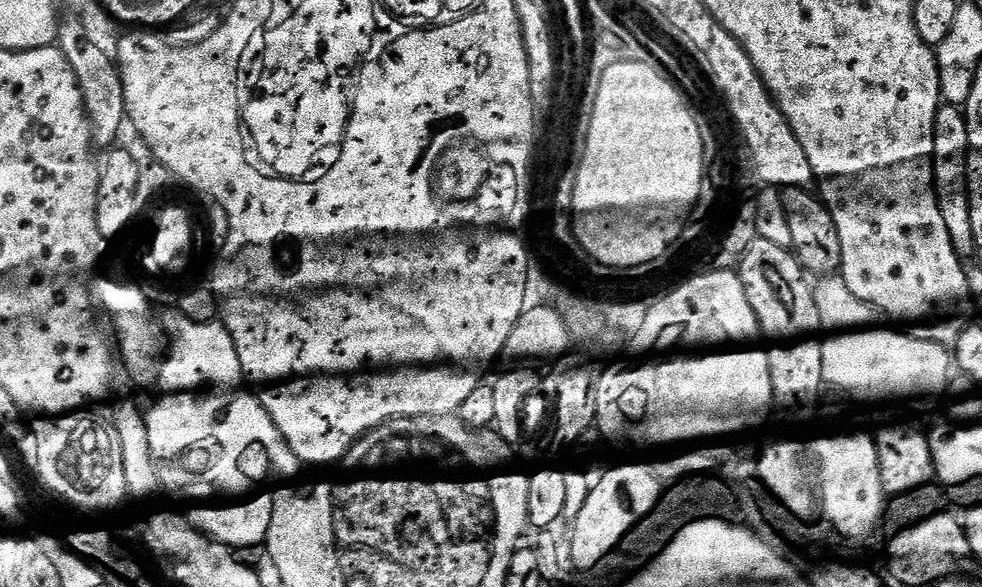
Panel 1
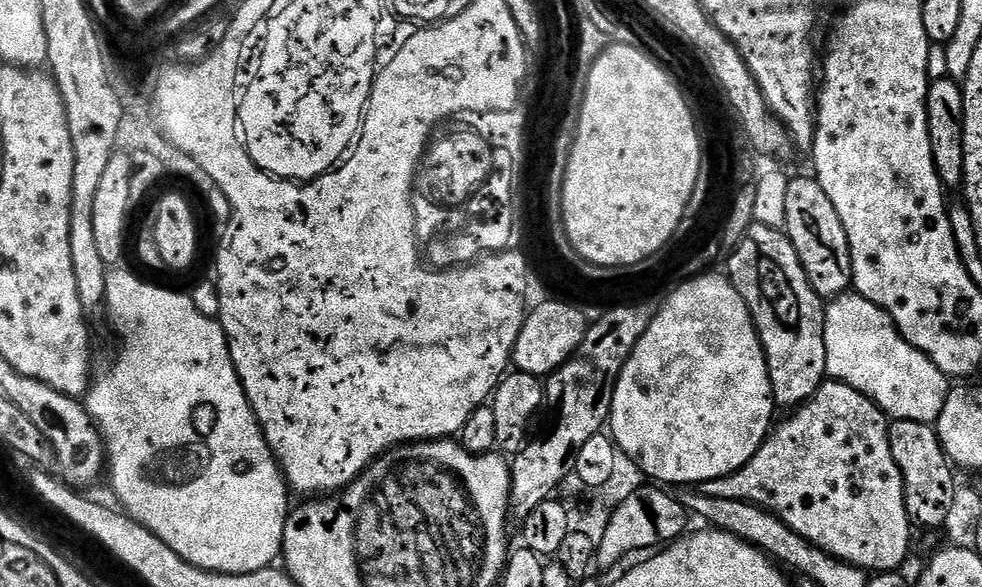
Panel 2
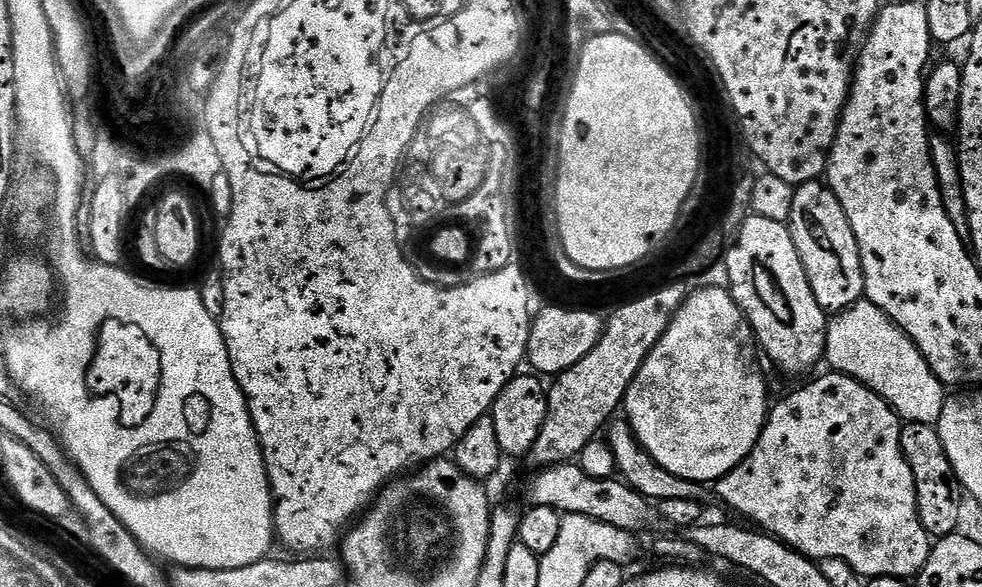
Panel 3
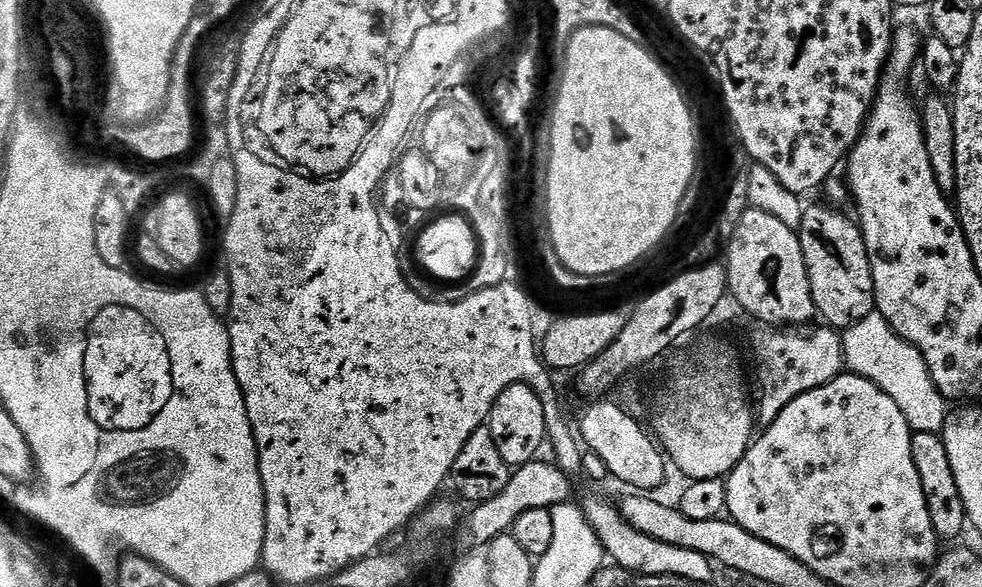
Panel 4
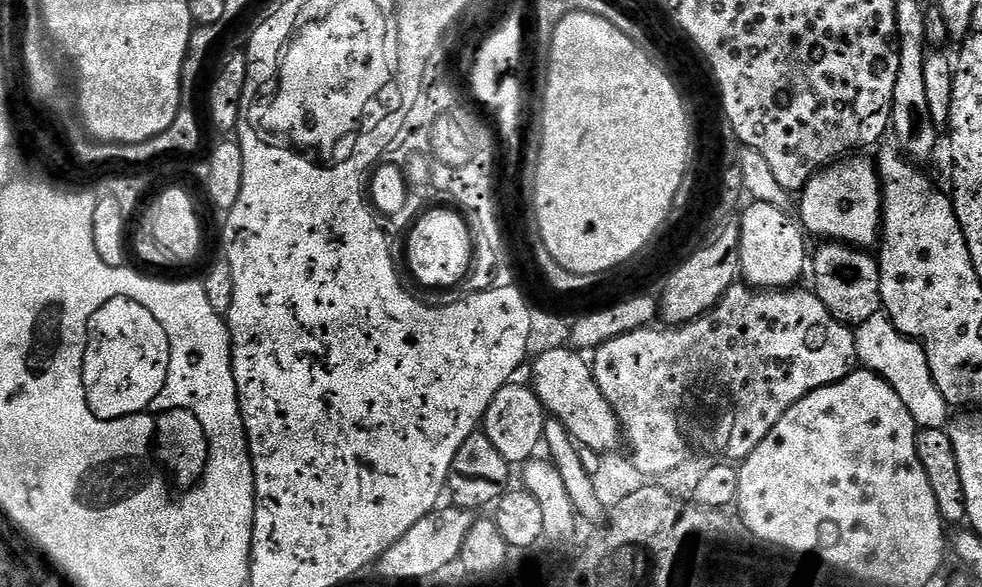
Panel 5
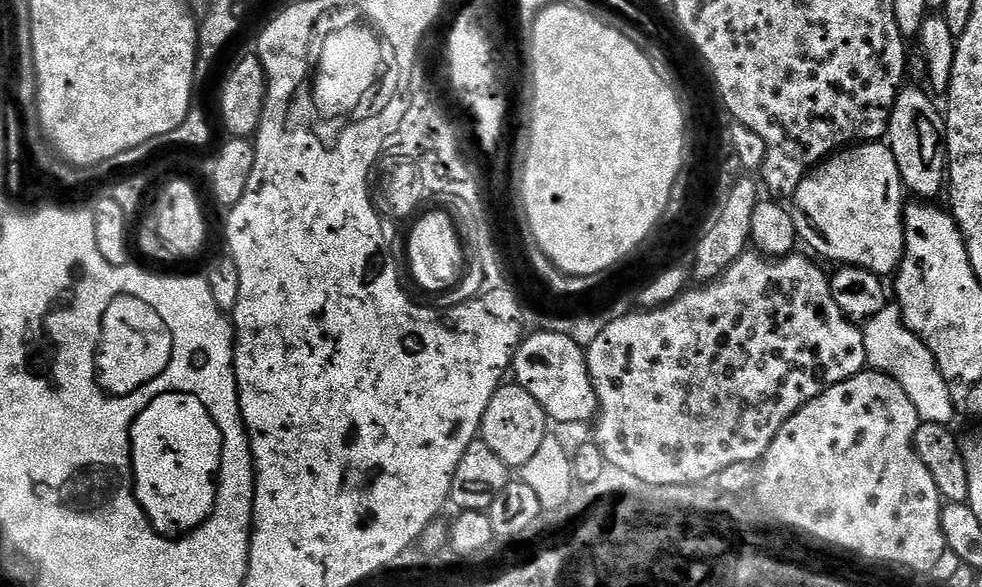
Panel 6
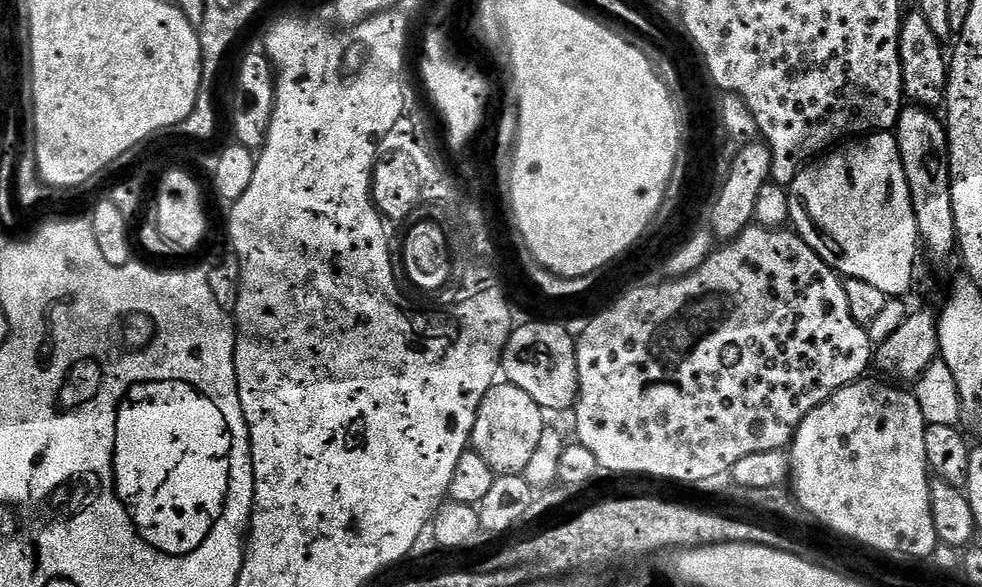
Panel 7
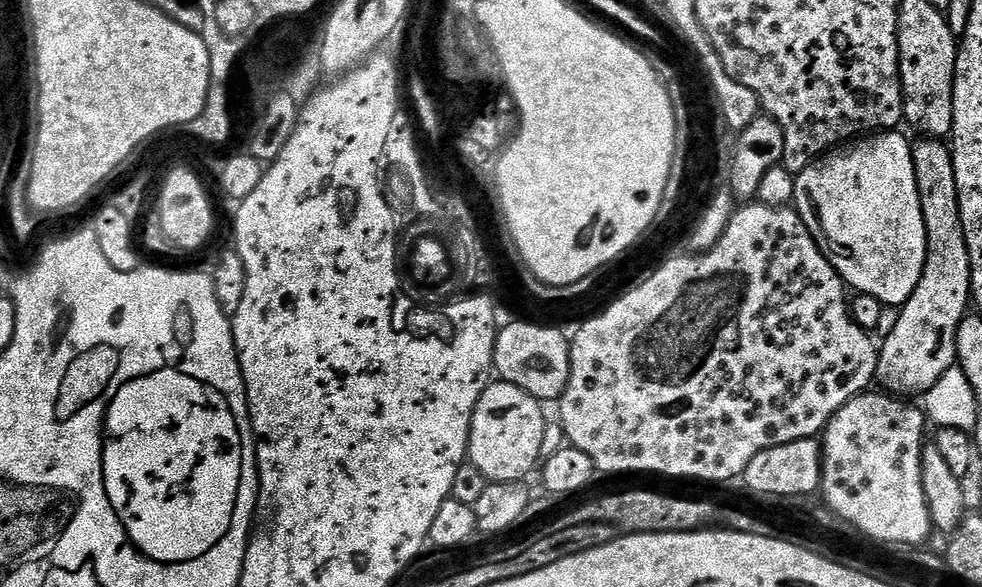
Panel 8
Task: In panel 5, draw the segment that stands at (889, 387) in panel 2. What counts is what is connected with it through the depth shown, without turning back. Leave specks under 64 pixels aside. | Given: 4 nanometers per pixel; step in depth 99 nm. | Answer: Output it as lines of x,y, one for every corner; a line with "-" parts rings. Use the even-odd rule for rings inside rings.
883,311
876,312
874,318
866,318
866,322
855,329
855,333
859,363
867,371
875,372
883,378
894,390
894,394
902,398
917,429
944,428
950,420
950,406
946,398
942,398
942,390
938,390
934,374
930,374
930,362
924,353
923,344
900,333

